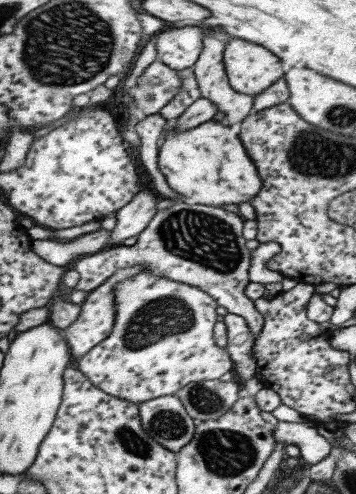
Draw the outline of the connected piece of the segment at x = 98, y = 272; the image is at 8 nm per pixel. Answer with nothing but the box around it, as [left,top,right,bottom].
[72,200,263,340]

